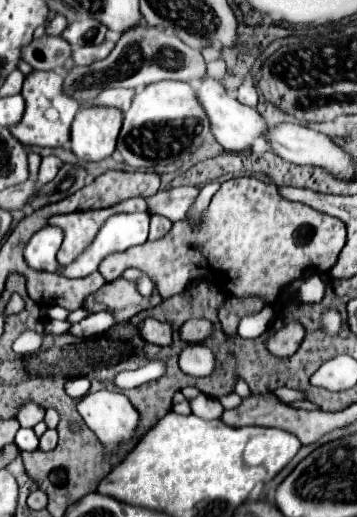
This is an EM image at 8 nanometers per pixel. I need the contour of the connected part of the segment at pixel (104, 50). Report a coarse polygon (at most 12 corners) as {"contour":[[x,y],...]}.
{"contour":[[114,44],[76,48],[66,68],[88,66],[110,54]]}

